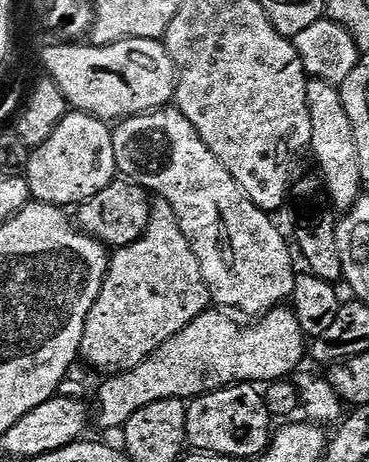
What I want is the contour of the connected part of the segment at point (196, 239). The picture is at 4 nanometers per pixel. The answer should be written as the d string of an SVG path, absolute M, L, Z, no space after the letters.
M177 107L153 109L151 113L122 118L113 126L112 147L116 151L119 174L137 185L143 185L172 207L184 235L190 241L196 263L200 263L204 283L210 289L210 299L215 306L230 311L239 309L250 316L247 318L257 319L271 309L285 306L293 298L296 257L288 241L286 246L281 231L274 226L275 218L256 207L256 203L244 195L240 183L228 175L228 167L224 167L224 163L220 163L208 147L204 147L204 139L196 135L196 127L184 119Z

